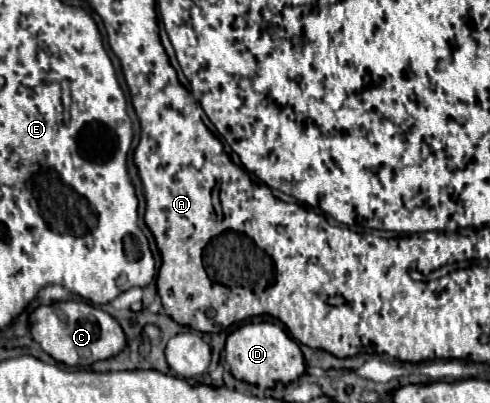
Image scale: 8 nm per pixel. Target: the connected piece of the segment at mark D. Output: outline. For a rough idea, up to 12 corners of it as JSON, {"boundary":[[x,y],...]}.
{"boundary":[[246,323],[226,339],[236,379],[286,385],[306,369],[278,323]]}

